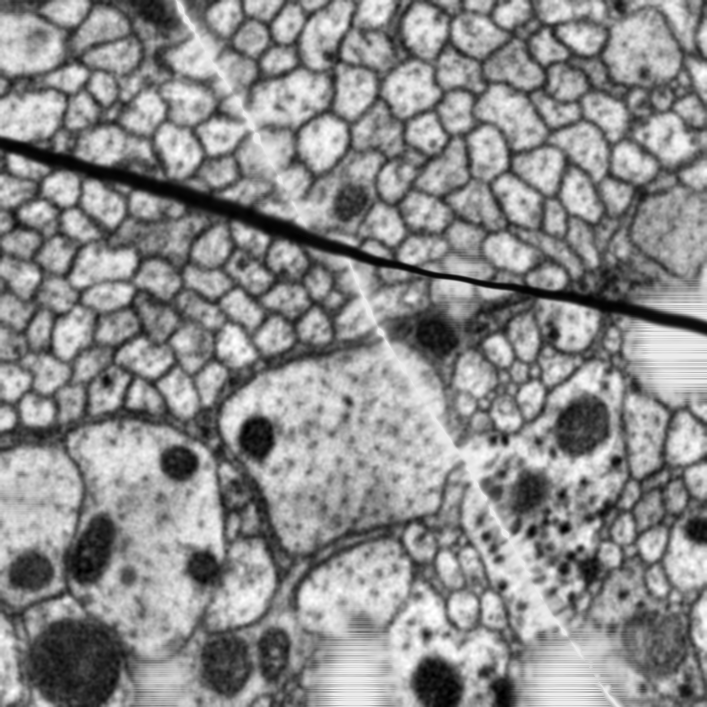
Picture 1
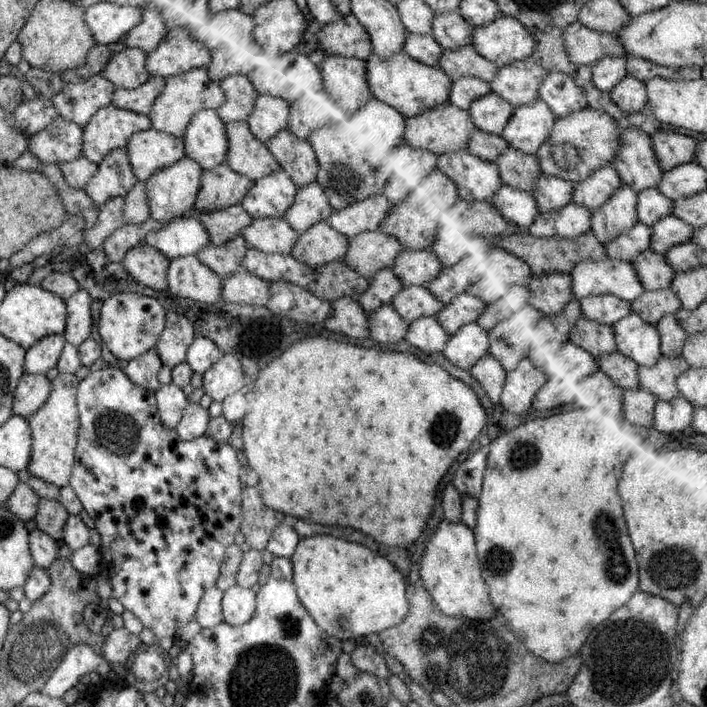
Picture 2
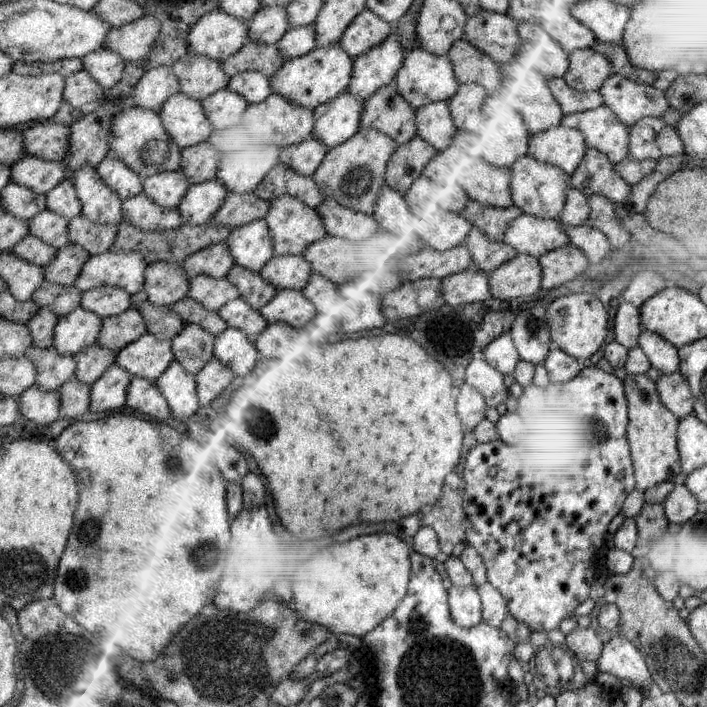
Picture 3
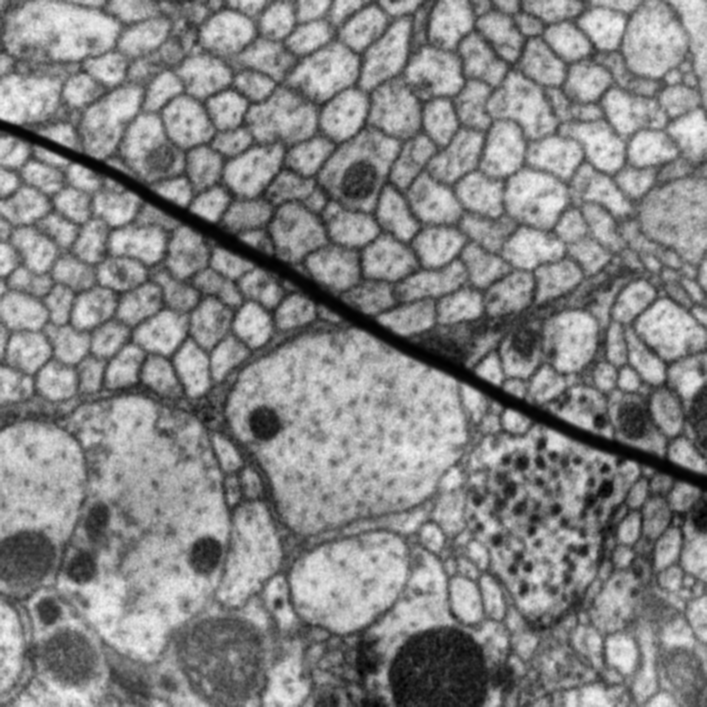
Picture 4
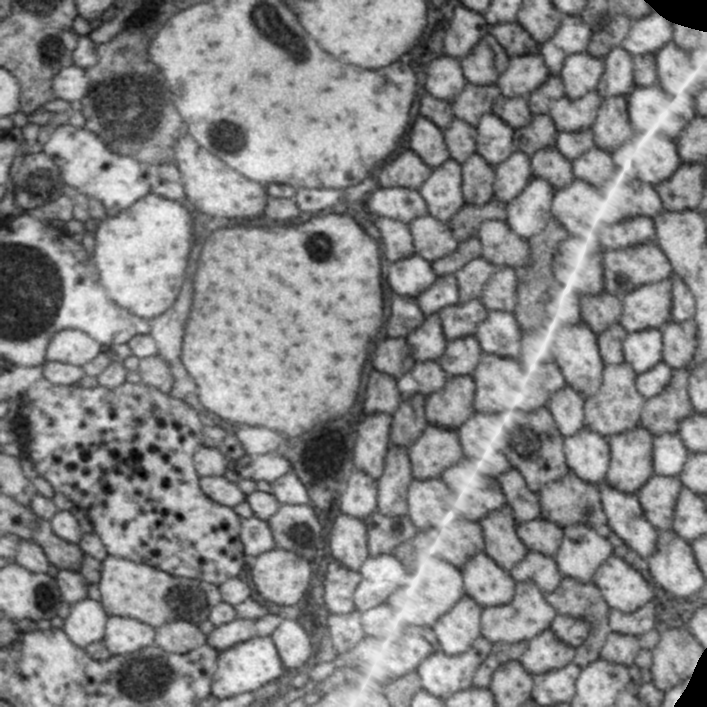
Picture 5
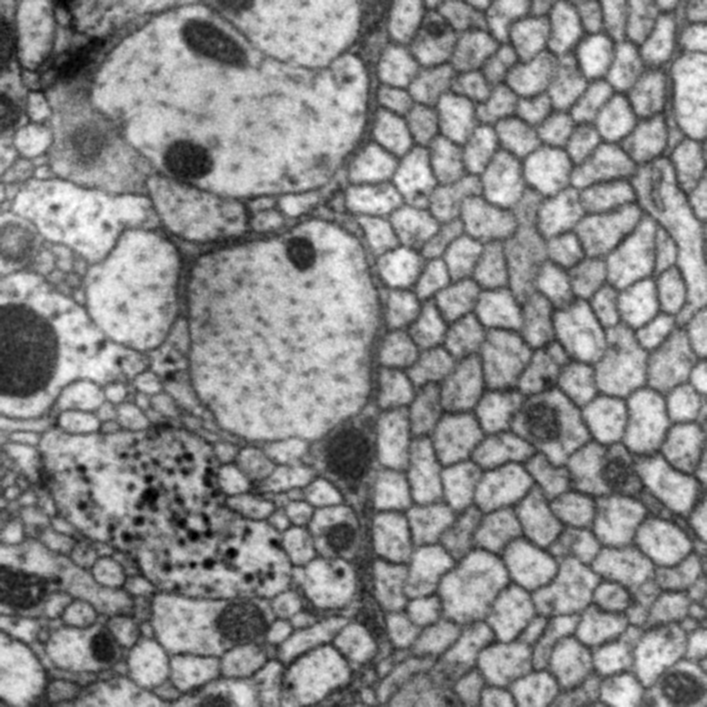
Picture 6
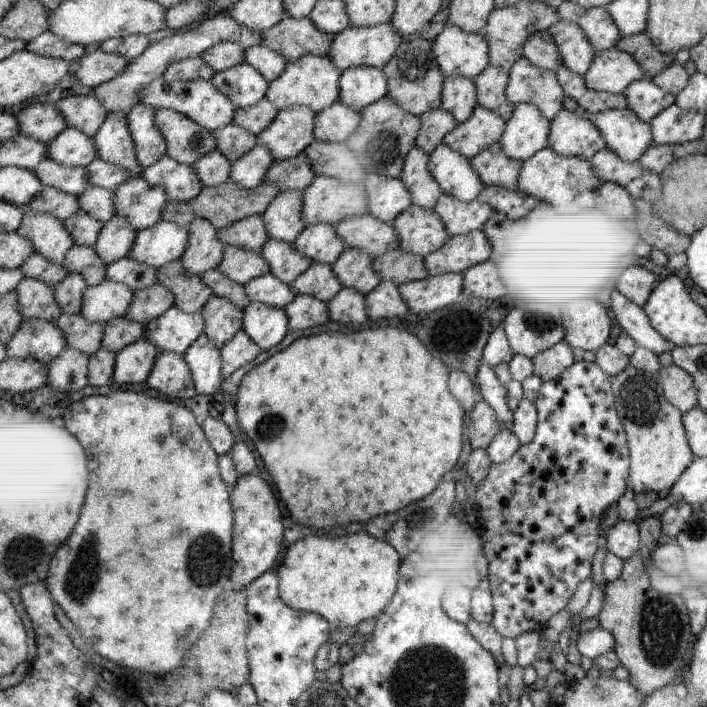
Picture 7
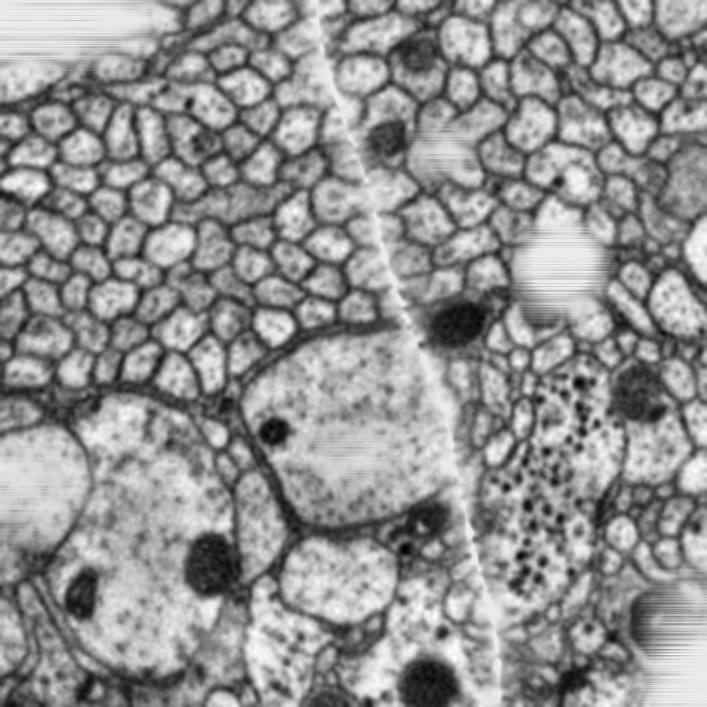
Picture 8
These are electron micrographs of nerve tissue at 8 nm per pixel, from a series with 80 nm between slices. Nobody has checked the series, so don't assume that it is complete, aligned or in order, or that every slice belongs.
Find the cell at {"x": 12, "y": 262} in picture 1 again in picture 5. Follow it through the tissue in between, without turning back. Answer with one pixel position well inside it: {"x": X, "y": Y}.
{"x": 566, "y": 116}

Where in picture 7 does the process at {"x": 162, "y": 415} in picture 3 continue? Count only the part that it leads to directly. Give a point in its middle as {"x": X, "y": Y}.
{"x": 172, "y": 376}

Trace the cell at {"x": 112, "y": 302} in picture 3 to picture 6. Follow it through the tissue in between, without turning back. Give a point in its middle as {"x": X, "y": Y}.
{"x": 476, "y": 151}

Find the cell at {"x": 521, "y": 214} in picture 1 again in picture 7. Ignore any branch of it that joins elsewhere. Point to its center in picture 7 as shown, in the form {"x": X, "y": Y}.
{"x": 570, "y": 185}

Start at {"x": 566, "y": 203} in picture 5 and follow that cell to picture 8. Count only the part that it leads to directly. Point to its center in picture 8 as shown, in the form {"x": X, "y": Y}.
{"x": 149, "y": 201}

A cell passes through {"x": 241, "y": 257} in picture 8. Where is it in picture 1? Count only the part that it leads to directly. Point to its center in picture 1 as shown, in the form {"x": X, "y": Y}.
{"x": 213, "y": 284}

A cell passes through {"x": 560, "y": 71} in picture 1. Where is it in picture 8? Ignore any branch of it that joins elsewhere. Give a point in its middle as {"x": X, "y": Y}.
{"x": 618, "y": 65}

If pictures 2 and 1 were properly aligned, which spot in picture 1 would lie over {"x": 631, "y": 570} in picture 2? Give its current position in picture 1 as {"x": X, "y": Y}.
{"x": 71, "y": 572}

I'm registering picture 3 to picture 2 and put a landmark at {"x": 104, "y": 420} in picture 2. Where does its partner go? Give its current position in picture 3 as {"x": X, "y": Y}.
{"x": 600, "y": 422}

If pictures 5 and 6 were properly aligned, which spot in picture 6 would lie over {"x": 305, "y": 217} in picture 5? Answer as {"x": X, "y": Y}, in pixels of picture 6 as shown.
{"x": 281, "y": 223}

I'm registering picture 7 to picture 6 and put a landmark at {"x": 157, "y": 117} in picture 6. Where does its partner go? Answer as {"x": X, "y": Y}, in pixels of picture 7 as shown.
{"x": 169, "y": 599}

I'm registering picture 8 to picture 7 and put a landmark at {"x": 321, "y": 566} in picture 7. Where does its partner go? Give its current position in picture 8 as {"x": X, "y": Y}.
{"x": 322, "y": 571}

